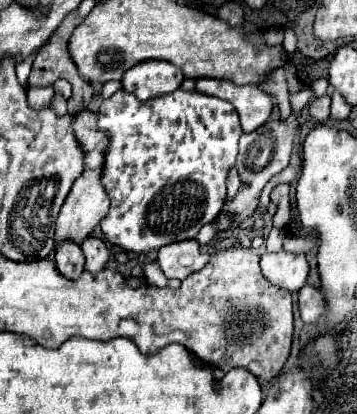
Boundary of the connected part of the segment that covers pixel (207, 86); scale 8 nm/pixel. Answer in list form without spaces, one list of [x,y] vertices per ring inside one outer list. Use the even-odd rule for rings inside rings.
[[[197,78],[195,80],[195,90],[201,94],[213,94],[217,98],[223,98],[231,102],[239,116],[241,116],[241,126],[245,132],[253,132],[259,128],[263,122],[267,122],[273,102],[271,96],[259,90],[253,84],[237,86],[229,80],[215,80],[215,78]]]

